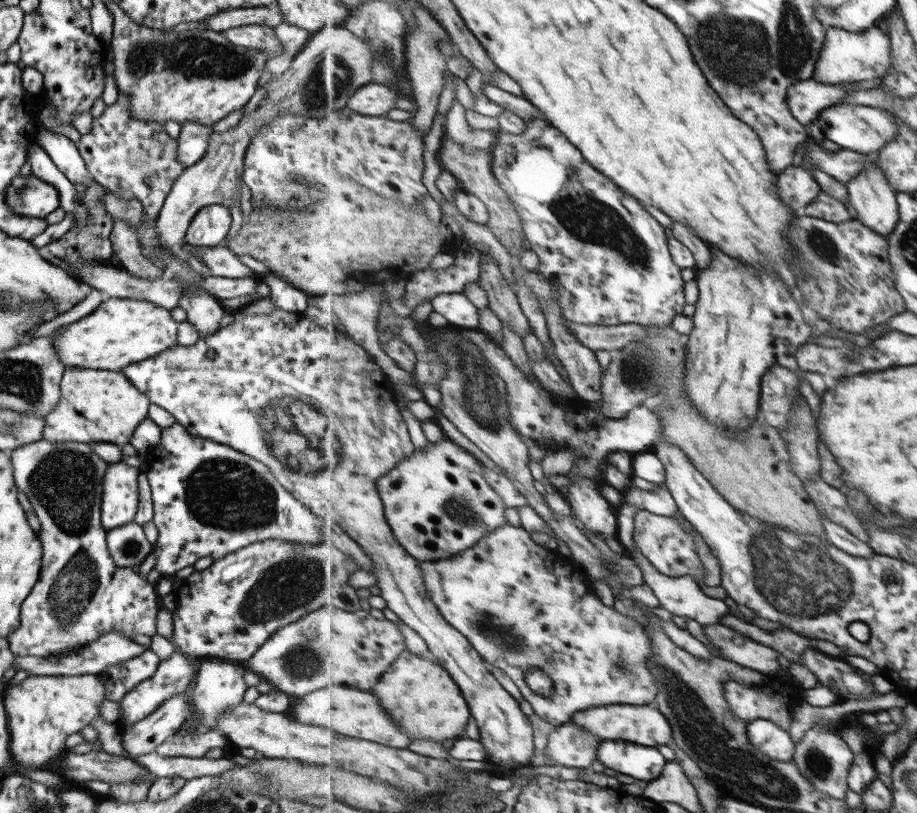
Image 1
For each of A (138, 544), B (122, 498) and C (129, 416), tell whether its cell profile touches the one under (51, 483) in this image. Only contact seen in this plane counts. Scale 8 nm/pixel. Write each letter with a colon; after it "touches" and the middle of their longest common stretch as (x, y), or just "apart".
A: touches (110, 556)
B: touches (101, 498)
C: touches (64, 441)

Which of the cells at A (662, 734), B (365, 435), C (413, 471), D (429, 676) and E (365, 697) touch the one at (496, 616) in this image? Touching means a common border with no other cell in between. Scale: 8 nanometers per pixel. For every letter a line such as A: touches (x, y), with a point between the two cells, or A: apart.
A: touches (608, 704)
B: touches (446, 619)
C: touches (467, 548)
D: apart
E: apart

